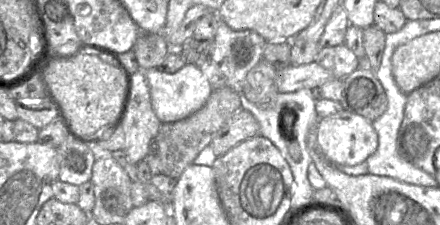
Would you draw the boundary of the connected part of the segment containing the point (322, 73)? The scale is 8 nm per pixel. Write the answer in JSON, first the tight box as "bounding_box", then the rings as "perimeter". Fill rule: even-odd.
{"bounding_box":[277,62,334,93],"perimeter":[[[315,62],[306,65],[287,65],[277,71],[277,89],[280,93],[304,88],[313,90],[334,78],[331,71]]]}

